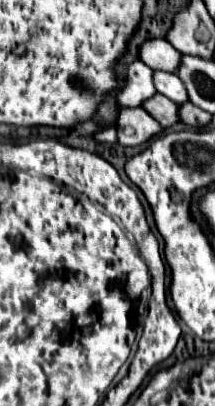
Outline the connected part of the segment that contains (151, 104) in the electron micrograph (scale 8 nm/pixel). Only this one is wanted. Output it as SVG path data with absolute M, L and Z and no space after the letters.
M157 93L155 97L147 99L143 103L143 109L147 113L153 115L153 119L157 119L161 123L161 127L169 129L173 127L175 123L179 123L179 105L175 105L173 101L169 101L165 95Z

